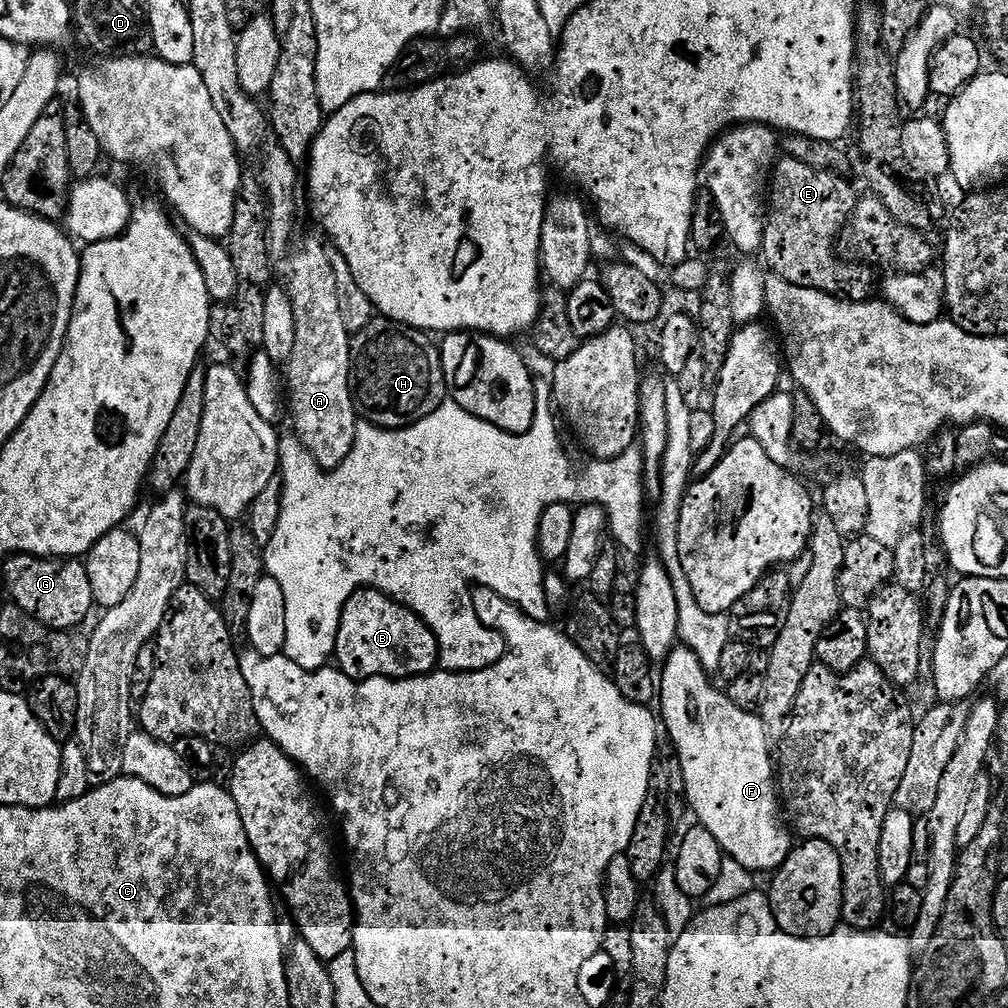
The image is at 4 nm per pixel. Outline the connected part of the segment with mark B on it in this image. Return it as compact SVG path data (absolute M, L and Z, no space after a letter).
M364 590L355 597L346 616L346 635L342 648L356 660L359 675L364 678L407 678L427 676L437 671L442 649L430 625L401 601L375 590Z

